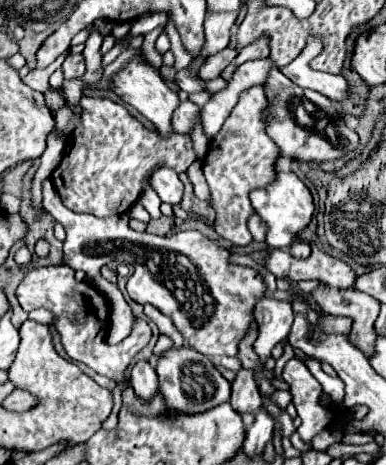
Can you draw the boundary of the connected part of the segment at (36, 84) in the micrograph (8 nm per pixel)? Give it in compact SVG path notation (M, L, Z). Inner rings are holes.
M67 51L63 52L52 64L43 70L34 69L30 71L26 77L22 78L23 83L33 90L45 93L50 87L49 78L51 74L61 68L67 54Z

